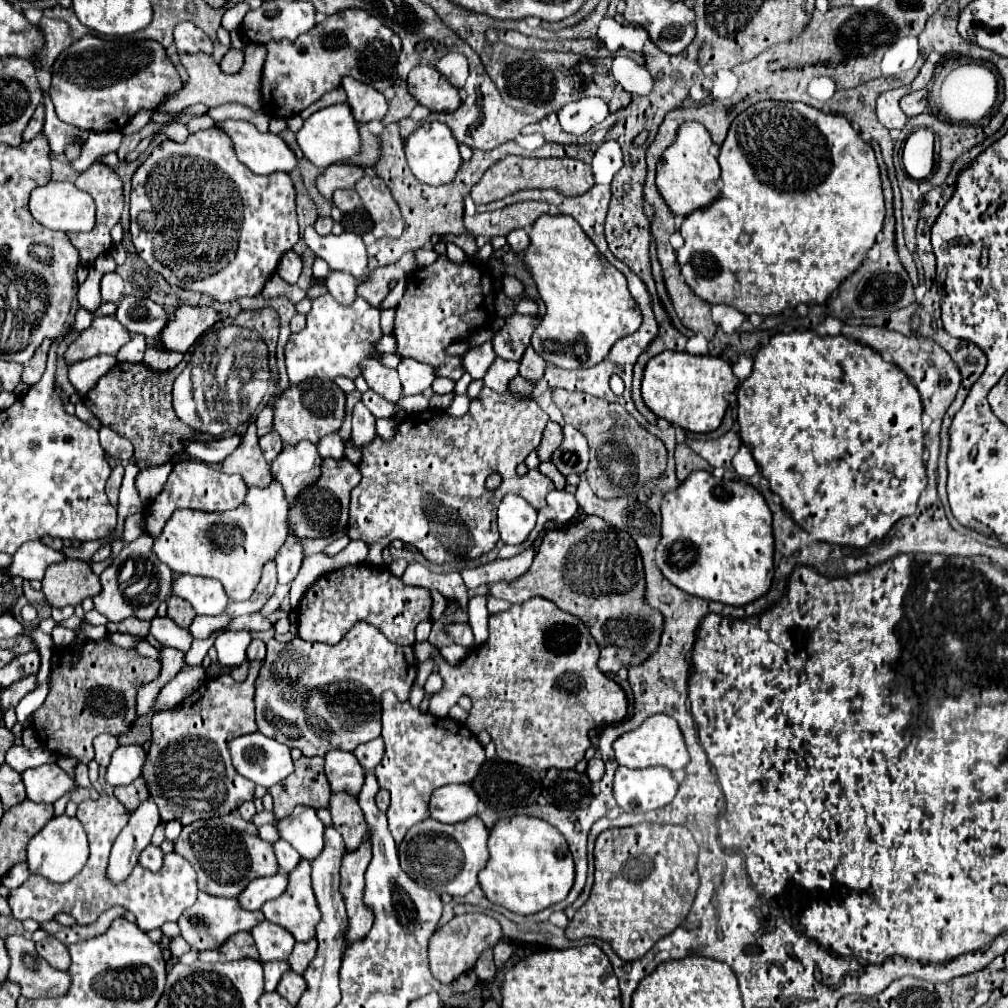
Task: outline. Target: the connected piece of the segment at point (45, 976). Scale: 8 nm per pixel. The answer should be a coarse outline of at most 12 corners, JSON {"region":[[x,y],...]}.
{"region":[[7,935],[7,979],[23,997],[59,997],[69,973],[39,957],[31,939]]}

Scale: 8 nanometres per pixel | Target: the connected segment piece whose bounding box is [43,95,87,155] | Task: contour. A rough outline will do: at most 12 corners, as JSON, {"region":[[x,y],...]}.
{"region":[[45,95],[43,133],[55,155],[73,143],[85,143],[87,131],[63,123]]}

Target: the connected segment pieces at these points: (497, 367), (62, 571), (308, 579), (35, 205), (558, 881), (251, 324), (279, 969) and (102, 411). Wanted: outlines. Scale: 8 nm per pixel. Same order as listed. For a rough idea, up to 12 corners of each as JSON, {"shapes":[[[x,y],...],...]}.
{"shapes":[[[501,357],[491,363],[483,383],[503,393],[513,375],[516,361]],[[87,561],[47,567],[41,591],[51,607],[75,607],[101,585]],[[321,553],[305,557],[293,585],[291,607],[321,577]],[[73,183],[31,191],[31,215],[53,231],[91,231],[95,203]],[[539,817],[499,819],[479,871],[485,897],[519,915],[563,901],[567,841]],[[269,307],[239,311],[233,323],[255,329],[269,347],[275,373],[279,315]],[[285,961],[263,963],[265,991],[275,991],[281,975]],[[117,363],[83,397],[139,469],[201,439],[173,411],[181,367]]]}

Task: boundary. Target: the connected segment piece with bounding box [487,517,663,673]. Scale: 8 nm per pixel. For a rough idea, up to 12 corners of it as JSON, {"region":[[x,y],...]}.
{"region":[[547,531],[531,567],[489,583],[581,617],[603,673],[643,663],[663,617],[627,531]]}

